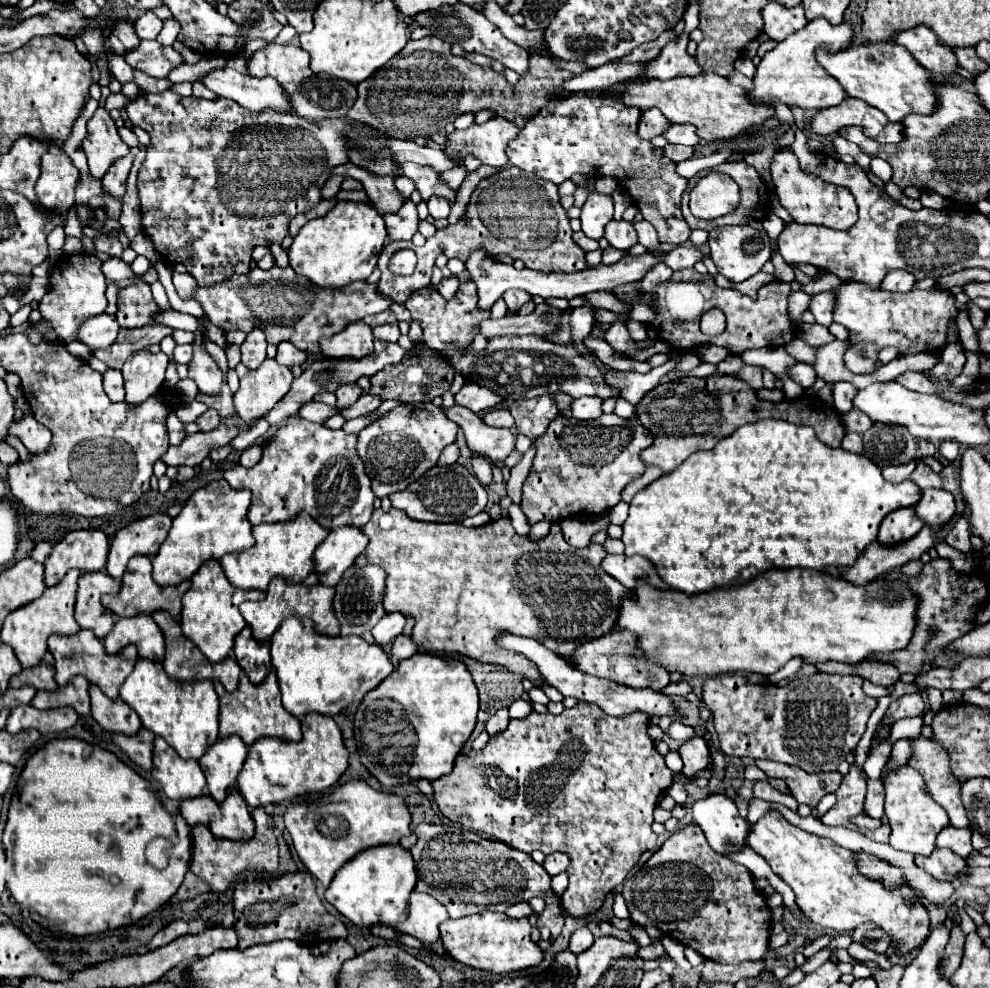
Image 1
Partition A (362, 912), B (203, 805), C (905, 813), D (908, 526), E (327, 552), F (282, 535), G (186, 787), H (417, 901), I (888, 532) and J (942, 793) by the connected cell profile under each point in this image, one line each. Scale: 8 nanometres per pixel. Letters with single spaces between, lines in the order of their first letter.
A
B
C
D I
E
F
G
H
J

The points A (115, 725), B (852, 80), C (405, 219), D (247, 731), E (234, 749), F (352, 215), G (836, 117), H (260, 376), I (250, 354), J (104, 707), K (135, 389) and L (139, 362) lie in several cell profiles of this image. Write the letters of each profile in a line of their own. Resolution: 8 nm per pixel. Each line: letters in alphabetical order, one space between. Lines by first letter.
A J
B
C
D
E
F
G
H
I
K L

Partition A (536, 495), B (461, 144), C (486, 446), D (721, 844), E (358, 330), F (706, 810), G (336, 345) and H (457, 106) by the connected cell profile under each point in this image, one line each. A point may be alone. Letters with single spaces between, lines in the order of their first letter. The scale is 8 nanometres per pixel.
A
B
C
D F
E G
H

